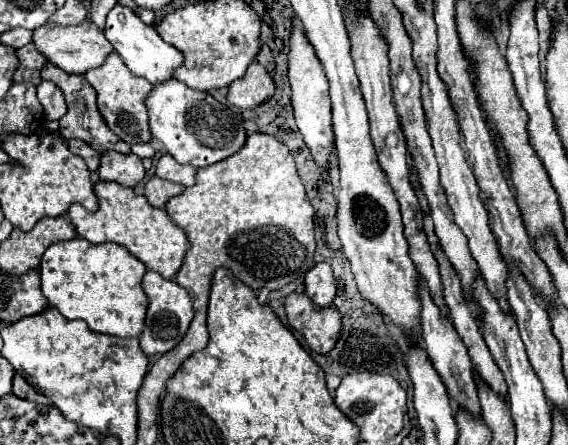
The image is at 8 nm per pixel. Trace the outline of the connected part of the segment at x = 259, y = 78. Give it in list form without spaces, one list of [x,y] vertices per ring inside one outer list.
[[[253,61],[245,73],[245,77],[237,79],[235,83],[229,85],[227,91],[227,101],[235,107],[249,109],[249,105],[261,105],[273,95],[271,89],[271,79],[265,67],[257,61]]]

